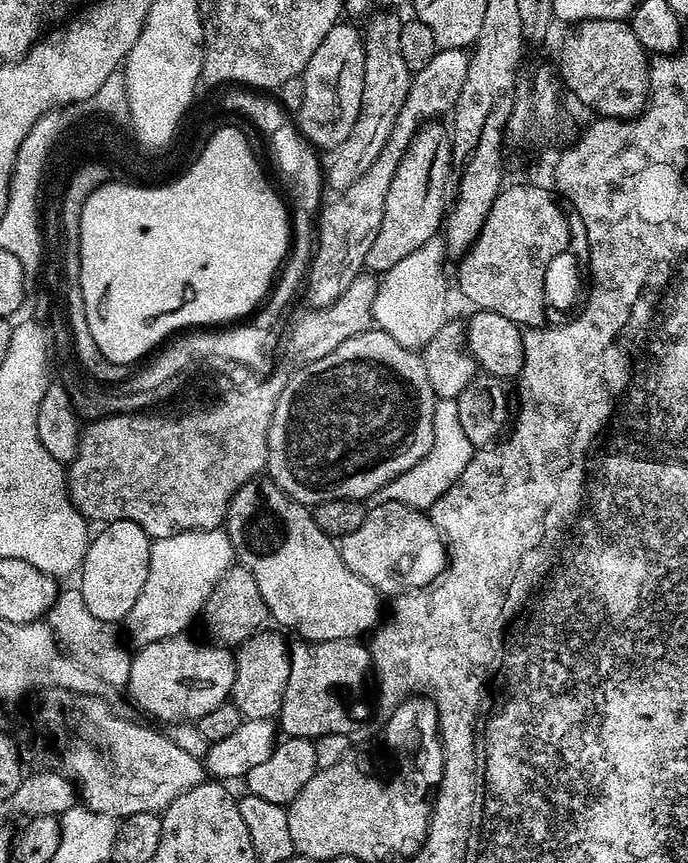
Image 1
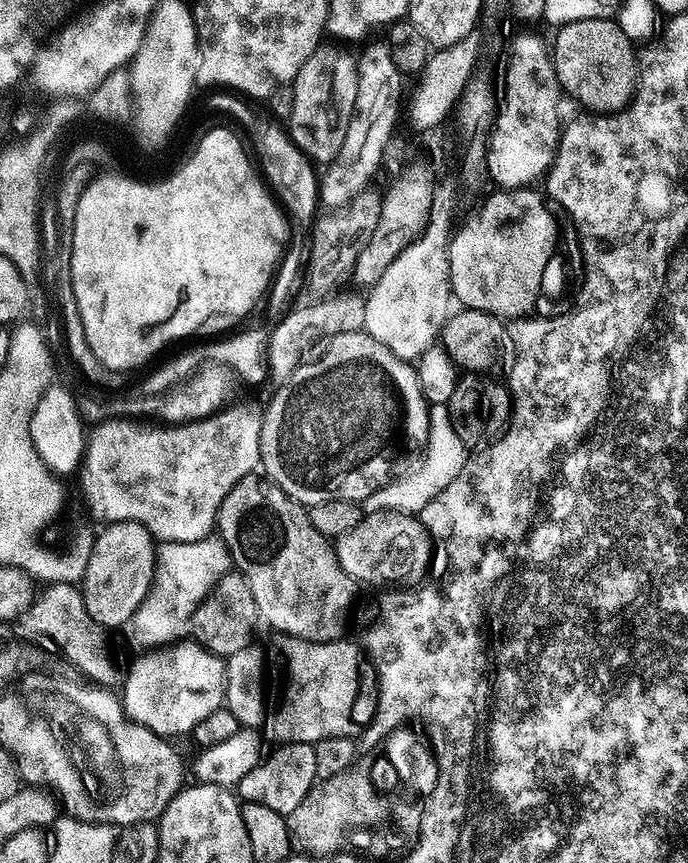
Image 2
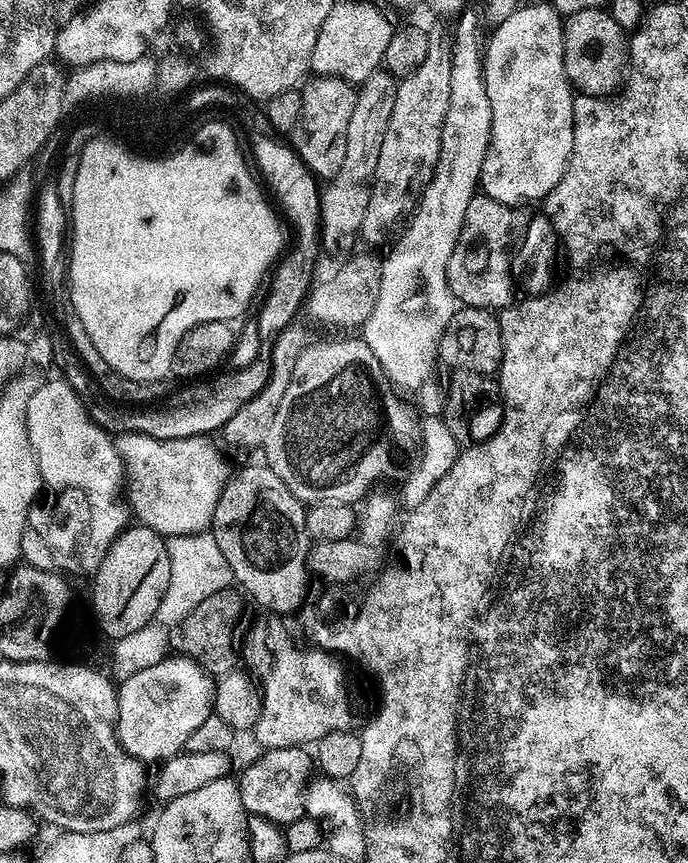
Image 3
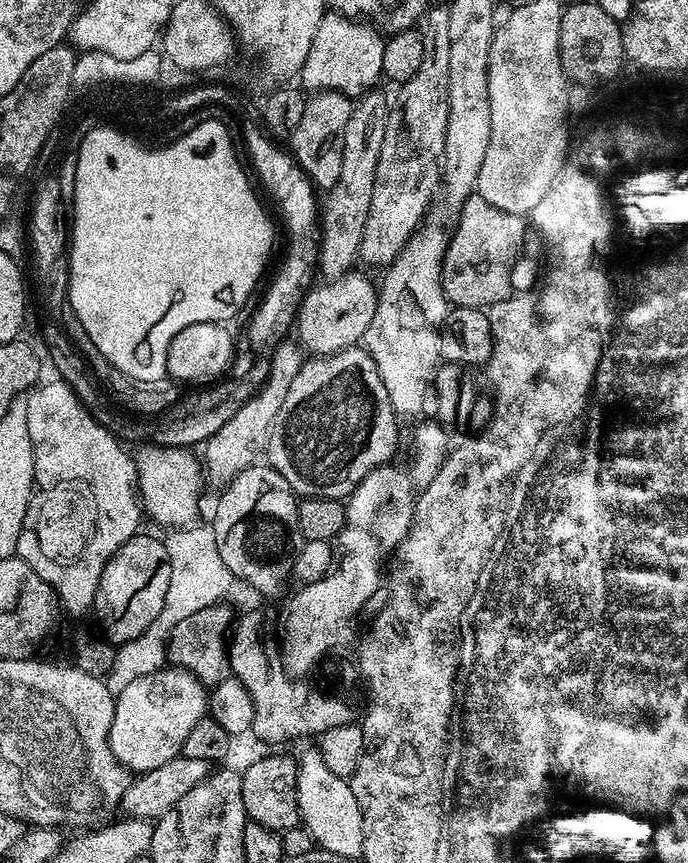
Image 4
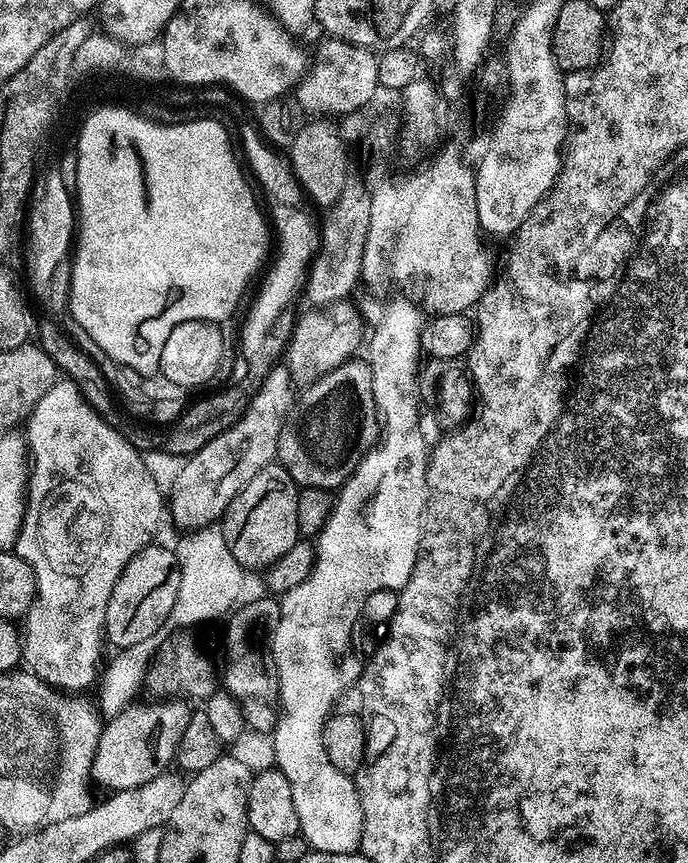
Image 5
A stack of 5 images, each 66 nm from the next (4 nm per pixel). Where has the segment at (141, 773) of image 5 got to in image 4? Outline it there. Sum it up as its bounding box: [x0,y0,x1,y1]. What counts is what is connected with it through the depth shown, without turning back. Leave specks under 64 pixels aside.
[108,666,208,774]

